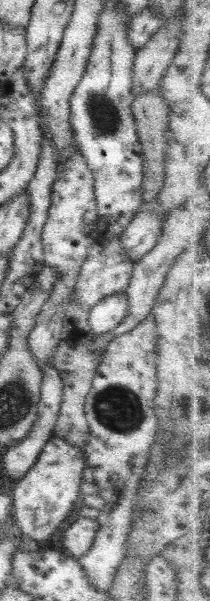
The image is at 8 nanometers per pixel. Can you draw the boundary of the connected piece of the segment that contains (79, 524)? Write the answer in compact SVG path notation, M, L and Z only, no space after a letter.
M77 517L63 531L63 541L61 541L63 552L78 561L92 547L97 529L98 524L95 519Z

